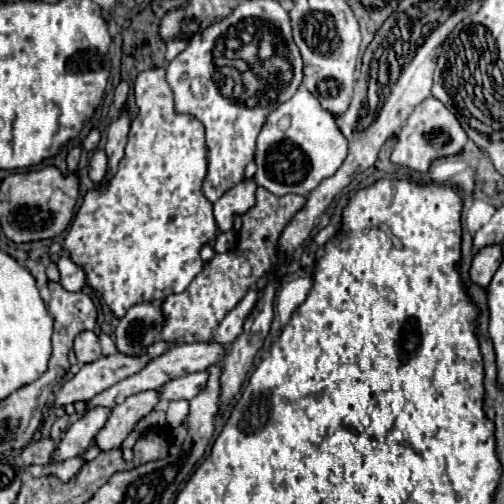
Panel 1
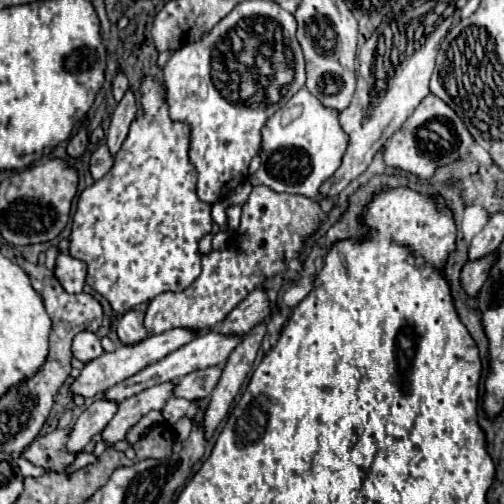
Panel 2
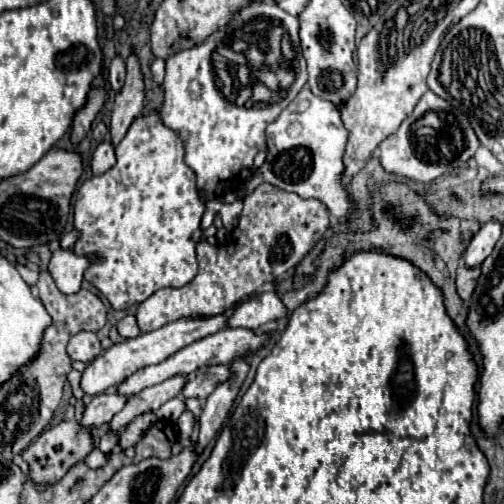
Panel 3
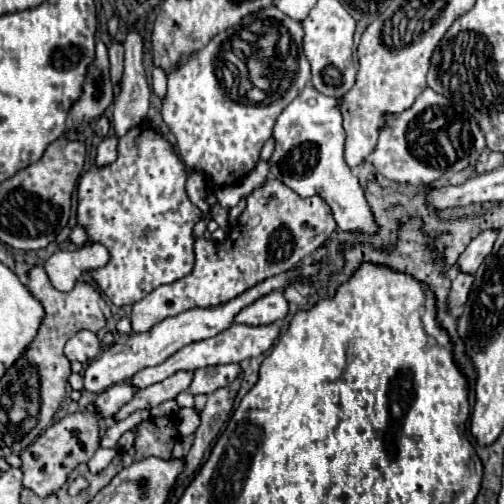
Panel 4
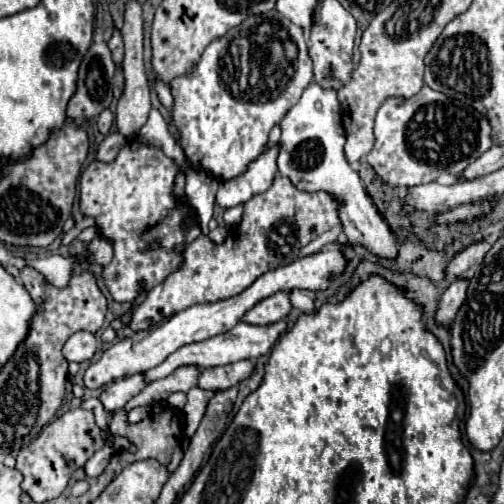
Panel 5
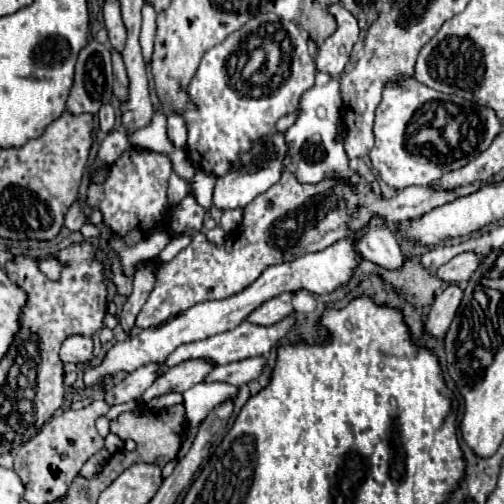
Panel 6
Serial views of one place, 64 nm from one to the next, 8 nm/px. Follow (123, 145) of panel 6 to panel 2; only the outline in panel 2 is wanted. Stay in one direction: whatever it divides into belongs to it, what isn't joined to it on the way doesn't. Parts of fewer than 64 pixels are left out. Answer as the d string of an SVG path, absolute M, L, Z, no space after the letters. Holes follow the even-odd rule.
M104 144L98 146L98 148L94 150L92 158L90 158L90 174L92 174L92 178L94 178L94 180L100 180L102 176L106 176L106 174L110 172L112 164L114 164L114 160L112 160L108 148L106 148Z

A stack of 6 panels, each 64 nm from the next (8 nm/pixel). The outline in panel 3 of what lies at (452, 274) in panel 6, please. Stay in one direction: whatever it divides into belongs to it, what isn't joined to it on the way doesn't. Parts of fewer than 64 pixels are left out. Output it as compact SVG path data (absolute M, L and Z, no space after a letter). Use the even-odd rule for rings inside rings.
M498 220L486 222L478 234L472 238L472 242L466 248L464 254L464 264L466 266L480 266L494 250L498 238L502 236L502 224Z

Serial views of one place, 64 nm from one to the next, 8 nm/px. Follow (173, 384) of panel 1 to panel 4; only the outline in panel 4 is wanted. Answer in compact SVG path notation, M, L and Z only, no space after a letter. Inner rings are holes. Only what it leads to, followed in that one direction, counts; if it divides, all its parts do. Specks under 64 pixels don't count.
M226 364L226 366L216 366L216 368L200 368L194 372L194 380L188 388L192 396L198 394L212 394L214 390L228 386L230 382L240 376L242 366L240 364Z

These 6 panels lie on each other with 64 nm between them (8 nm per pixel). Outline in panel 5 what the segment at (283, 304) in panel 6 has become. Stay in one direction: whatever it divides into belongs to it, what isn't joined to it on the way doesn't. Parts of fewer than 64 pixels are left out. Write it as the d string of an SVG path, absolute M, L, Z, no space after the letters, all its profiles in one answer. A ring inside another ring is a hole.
M276 292L276 294L268 296L268 298L260 300L254 308L250 308L242 316L242 320L248 322L248 324L260 324L260 326L274 324L274 322L286 318L288 312L290 312L290 308L292 308L292 304L288 300L288 294Z

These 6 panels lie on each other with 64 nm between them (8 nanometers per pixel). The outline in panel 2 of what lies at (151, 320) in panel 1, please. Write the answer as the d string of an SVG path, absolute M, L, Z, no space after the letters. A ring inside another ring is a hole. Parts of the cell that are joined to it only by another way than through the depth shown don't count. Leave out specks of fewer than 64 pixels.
M130 310L118 322L118 340L122 344L138 344L150 336L148 328L144 328L144 310Z

